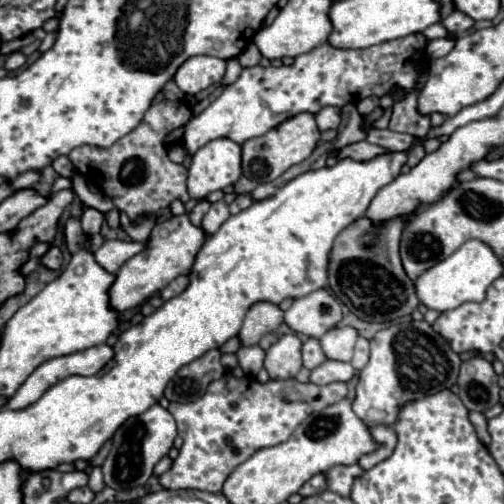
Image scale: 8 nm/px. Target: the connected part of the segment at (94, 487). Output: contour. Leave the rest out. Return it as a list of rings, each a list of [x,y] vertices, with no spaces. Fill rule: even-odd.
[[[96,466],[93,468],[89,475],[88,486],[95,494],[102,491],[105,487],[103,474],[100,467]]]

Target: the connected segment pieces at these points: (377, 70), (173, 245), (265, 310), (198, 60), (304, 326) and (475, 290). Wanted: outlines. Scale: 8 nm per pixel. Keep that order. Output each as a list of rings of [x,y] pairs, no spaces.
[[[411,34],[363,50],[339,50],[325,42],[307,54],[297,56],[291,66],[245,68],[233,86],[227,86],[215,102],[185,124],[183,148],[189,154],[195,154],[201,146],[217,138],[229,138],[243,144],[249,138],[263,136],[299,112],[317,114],[325,106],[341,108],[347,102],[355,104],[365,96],[385,96],[389,90],[397,88],[389,130],[413,134],[425,142],[427,152],[433,152],[441,142],[437,138],[427,138],[431,122],[429,116],[417,112],[417,92],[411,90],[417,78],[417,66],[425,64],[425,46],[427,40],[421,34]]]
[[[187,212],[181,216],[173,216],[171,220],[163,220],[163,222],[155,224],[145,248],[139,254],[135,254],[133,258],[129,258],[117,270],[117,274],[115,274],[117,280],[109,288],[111,308],[121,314],[121,312],[145,302],[149,296],[159,292],[163,286],[167,286],[177,276],[189,274],[193,260],[195,260],[199,248],[203,246],[203,242],[205,242],[205,232],[191,224]]]
[[[271,302],[253,304],[237,334],[241,340],[241,346],[255,346],[261,336],[277,330],[281,322],[283,322],[283,312],[279,310],[277,304],[271,304]]]
[[[193,56],[179,66],[173,80],[181,88],[181,92],[197,94],[211,84],[221,82],[225,74],[225,64],[225,60],[215,56]]]
[[[327,290],[311,292],[293,300],[285,312],[285,324],[301,336],[321,338],[327,330],[335,328],[343,320],[341,302]]]
[[[467,240],[457,252],[437,262],[415,280],[415,294],[419,302],[425,304],[429,310],[437,310],[437,312],[453,310],[465,302],[483,302],[487,286],[495,278],[499,278],[501,272],[503,266],[499,264],[499,258],[487,244],[483,244],[481,240]]]

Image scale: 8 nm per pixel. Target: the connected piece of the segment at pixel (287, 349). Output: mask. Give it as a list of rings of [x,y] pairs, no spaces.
[[[295,334],[279,338],[265,356],[265,370],[271,380],[289,380],[301,370],[301,340]]]

